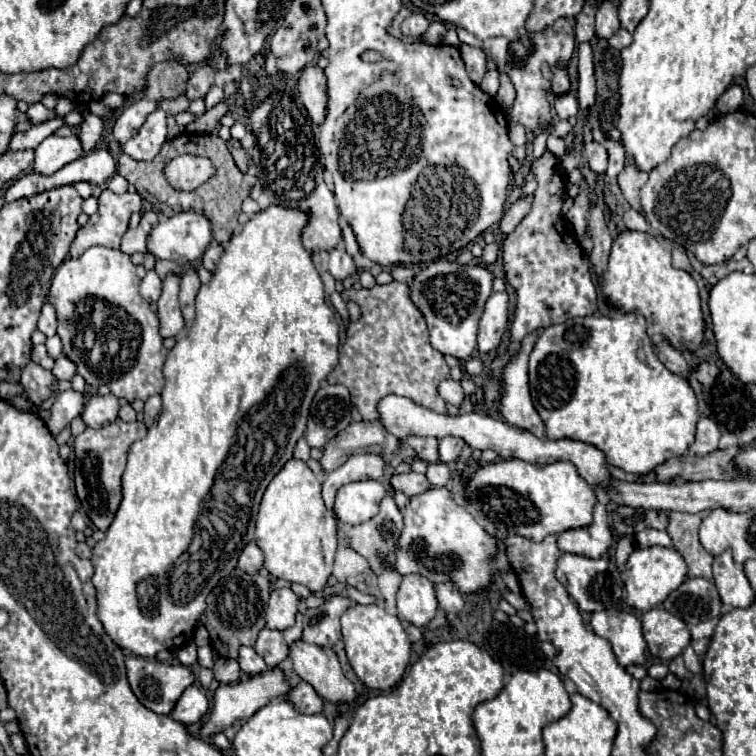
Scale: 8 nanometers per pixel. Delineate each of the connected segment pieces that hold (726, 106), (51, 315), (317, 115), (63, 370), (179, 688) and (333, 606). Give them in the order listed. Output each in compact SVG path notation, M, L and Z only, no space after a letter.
M732 85L728 87L722 97L718 99L716 107L722 111L722 113L734 113L738 111L740 107L744 105L744 89L740 85Z
M46 301L44 307L42 307L40 319L38 319L38 329L40 329L46 337L50 337L50 335L56 333L56 311L54 311L54 307L52 307L48 301Z
M308 65L298 79L298 101L304 105L314 123L322 123L326 115L326 77L318 65Z
M62 353L62 355L54 361L54 369L52 369L52 373L54 373L56 379L66 379L66 381L70 381L70 379L76 375L74 361L66 359L66 355Z
M128 655L126 669L128 669L128 683L134 695L138 697L138 701L158 715L170 715L182 691L194 685L194 673L180 663L160 663L160 661L150 661L138 655Z
M342 595L326 599L318 609L308 609L302 619L302 641L318 647L332 647L340 637L340 615L348 609L350 601Z

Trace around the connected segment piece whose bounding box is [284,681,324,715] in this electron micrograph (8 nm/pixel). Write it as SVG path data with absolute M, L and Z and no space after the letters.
M298 681L294 685L294 691L290 691L290 695L284 695L286 701L294 703L294 707L298 707L298 711L310 715L310 713L320 713L324 707L324 701L316 695L316 691L312 689L312 685Z

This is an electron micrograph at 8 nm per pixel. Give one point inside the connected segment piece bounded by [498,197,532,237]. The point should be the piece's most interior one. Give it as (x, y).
(514, 215)

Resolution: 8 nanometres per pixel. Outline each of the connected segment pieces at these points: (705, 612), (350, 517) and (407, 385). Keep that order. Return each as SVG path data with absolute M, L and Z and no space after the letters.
M694 577L686 579L676 591L672 591L662 607L690 625L720 617L722 601L712 581Z
M354 481L336 493L334 513L342 523L356 525L378 513L378 505L386 489L380 481Z
M392 281L388 285L374 285L372 289L360 289L360 291L350 289L346 299L354 299L360 305L362 317L356 323L350 323L346 331L346 343L340 351L340 361L334 367L334 371L328 375L328 383L342 383L350 389L352 403L356 405L364 421L378 419L376 403L380 395L388 395L388 393L402 395L422 407L428 407L430 411L434 409L436 413L446 413L446 403L438 399L438 383L450 377L448 365L442 353L436 351L428 341L426 321L422 319L422 313L418 311L418 307L410 303L410 287L406 287L404 283Z

